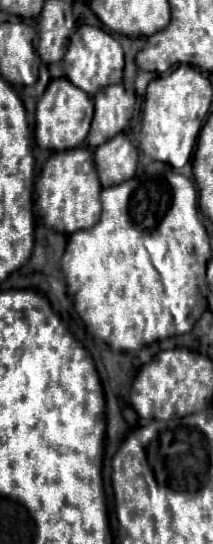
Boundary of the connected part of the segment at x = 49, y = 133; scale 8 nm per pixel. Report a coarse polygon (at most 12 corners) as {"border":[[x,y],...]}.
{"border":[[66,77],[52,79],[35,112],[38,147],[84,143],[94,103]]}

